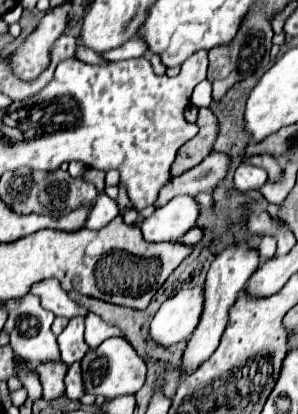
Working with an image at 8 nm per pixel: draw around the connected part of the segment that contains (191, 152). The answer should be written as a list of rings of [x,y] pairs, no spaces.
[[[202,107],[198,109],[198,119],[196,119],[200,131],[196,137],[192,137],[182,151],[178,151],[178,159],[174,161],[174,177],[186,173],[188,169],[196,167],[198,163],[202,163],[214,149],[216,137],[218,137],[218,119],[212,113],[210,107]]]

